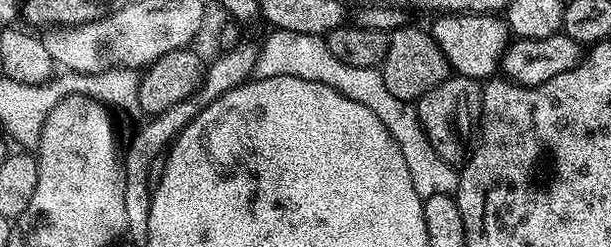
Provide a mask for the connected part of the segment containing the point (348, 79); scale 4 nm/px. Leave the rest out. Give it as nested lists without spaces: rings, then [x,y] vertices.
[[[276,29],[270,33],[259,46],[259,59],[255,65],[258,77],[297,76],[297,80],[313,80],[349,96],[349,100],[357,100],[357,104],[365,104],[365,108],[369,108],[369,112],[373,112],[377,120],[389,128],[389,136],[397,140],[397,148],[401,148],[405,156],[405,165],[409,167],[409,177],[413,179],[413,188],[417,188],[417,196],[425,199],[442,194],[454,195],[459,186],[459,170],[437,156],[437,148],[433,148],[433,144],[429,144],[429,136],[425,136],[418,109],[410,102],[397,100],[397,96],[385,88],[382,69],[353,68],[353,64],[341,64],[341,60],[329,52],[326,37],[317,34]]]

